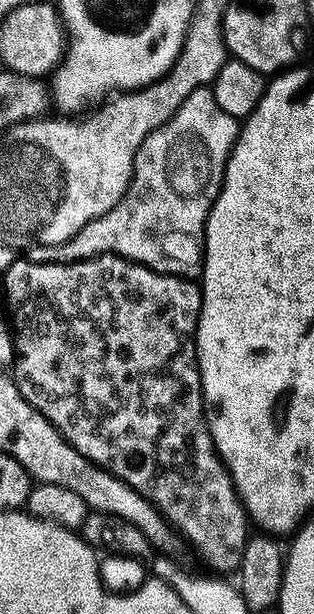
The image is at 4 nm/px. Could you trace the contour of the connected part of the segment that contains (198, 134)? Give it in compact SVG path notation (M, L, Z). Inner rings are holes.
M212 89L191 92L191 96L187 96L187 104L183 104L183 108L175 112L175 116L166 126L147 136L143 148L139 148L133 179L123 200L119 200L119 204L115 204L115 208L111 208L107 216L99 216L99 220L87 224L87 228L83 228L83 232L79 232L67 244L29 247L28 261L71 264L113 254L117 258L126 258L128 262L137 262L157 274L196 279L205 264L205 233L209 217L221 189L225 186L225 167L229 164L233 149L237 147L237 138L240 135L238 119L227 116L227 112L219 108Z

